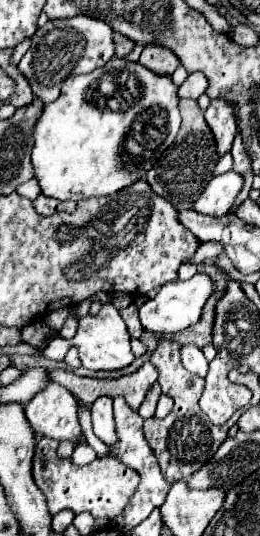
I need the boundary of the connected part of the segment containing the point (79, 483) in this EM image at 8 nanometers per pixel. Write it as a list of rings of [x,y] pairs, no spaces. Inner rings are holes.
[[[42,438],[36,444],[36,454],[32,462],[32,476],[36,486],[42,490],[48,502],[50,514],[58,514],[60,510],[72,510],[74,514],[90,512],[94,518],[116,518],[122,514],[124,506],[128,504],[130,496],[138,488],[138,472],[126,468],[126,464],[118,462],[116,458],[96,458],[88,466],[76,466],[70,458],[60,458],[56,448],[58,440]]]

